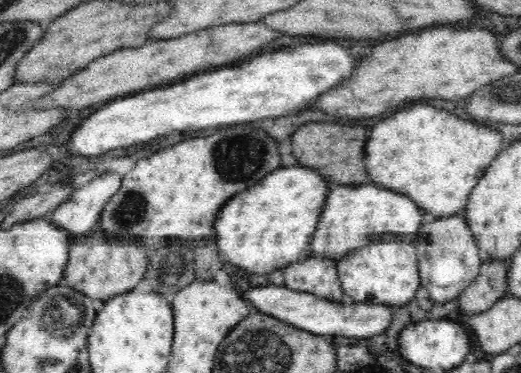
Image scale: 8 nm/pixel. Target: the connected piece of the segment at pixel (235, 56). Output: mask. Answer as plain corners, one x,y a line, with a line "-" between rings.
234,23
188,33
173,39
153,40
137,48
115,50
105,57
94,59
81,71
72,73
63,83
32,103
34,109
85,109
103,99
125,97
133,91
143,91
167,81
181,81
205,69
241,62
261,47
281,37
283,33
264,23

